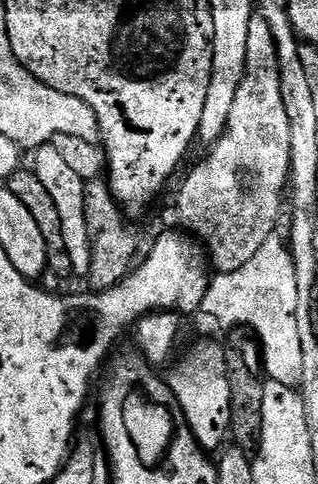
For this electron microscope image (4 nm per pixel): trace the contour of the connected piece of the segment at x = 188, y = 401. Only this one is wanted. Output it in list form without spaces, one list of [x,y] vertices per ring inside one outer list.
[[[202,339],[196,342],[188,353],[173,367],[166,383],[176,397],[181,409],[181,416],[191,429],[199,446],[206,451],[218,448],[229,436],[231,425],[231,388],[228,382],[226,348],[220,342],[212,339]]]

